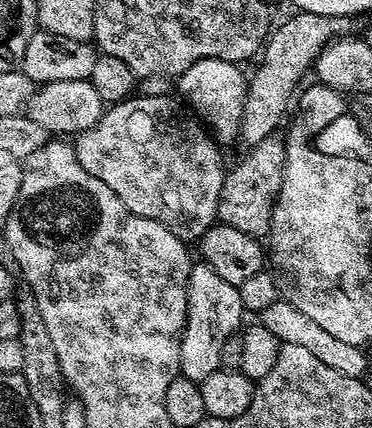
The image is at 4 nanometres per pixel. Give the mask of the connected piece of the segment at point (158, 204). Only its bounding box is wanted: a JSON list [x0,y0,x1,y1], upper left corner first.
[73,94,224,242]

